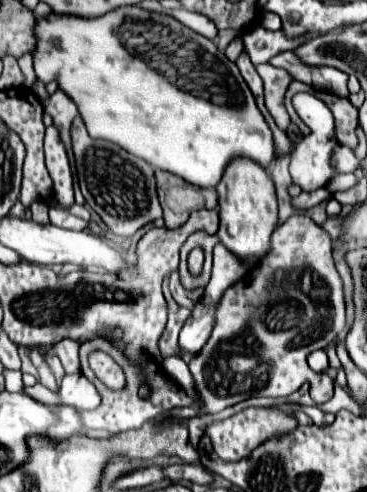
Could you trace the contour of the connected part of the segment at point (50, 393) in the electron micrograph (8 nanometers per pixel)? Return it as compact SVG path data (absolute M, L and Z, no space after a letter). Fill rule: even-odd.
M80 372L72 374L72 376L64 376L60 390L56 390L56 392L38 382L32 388L26 388L26 394L48 406L70 406L76 410L92 410L92 408L100 406L98 390Z

